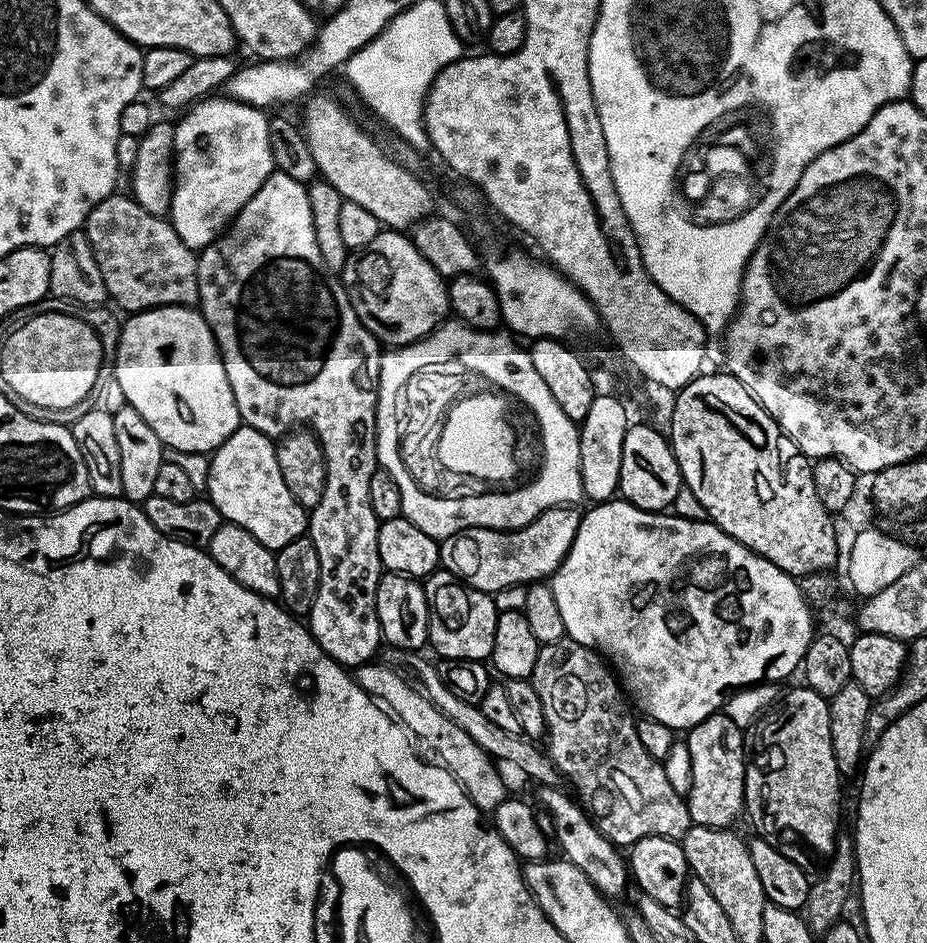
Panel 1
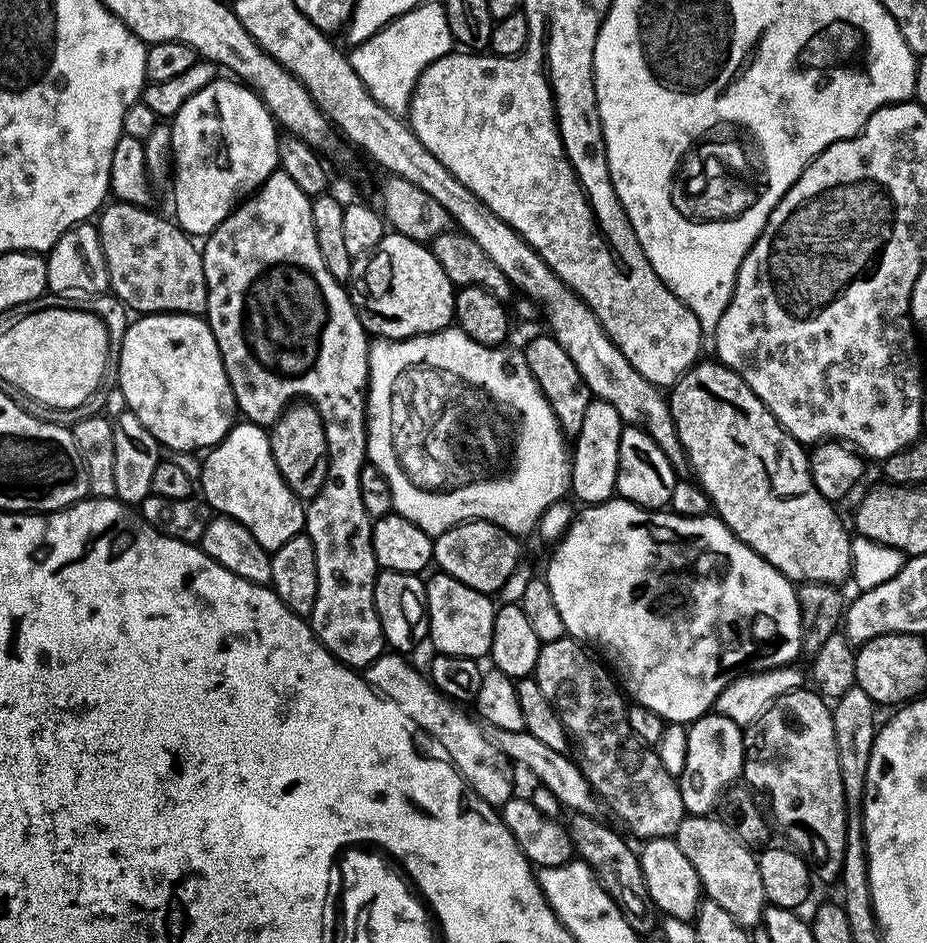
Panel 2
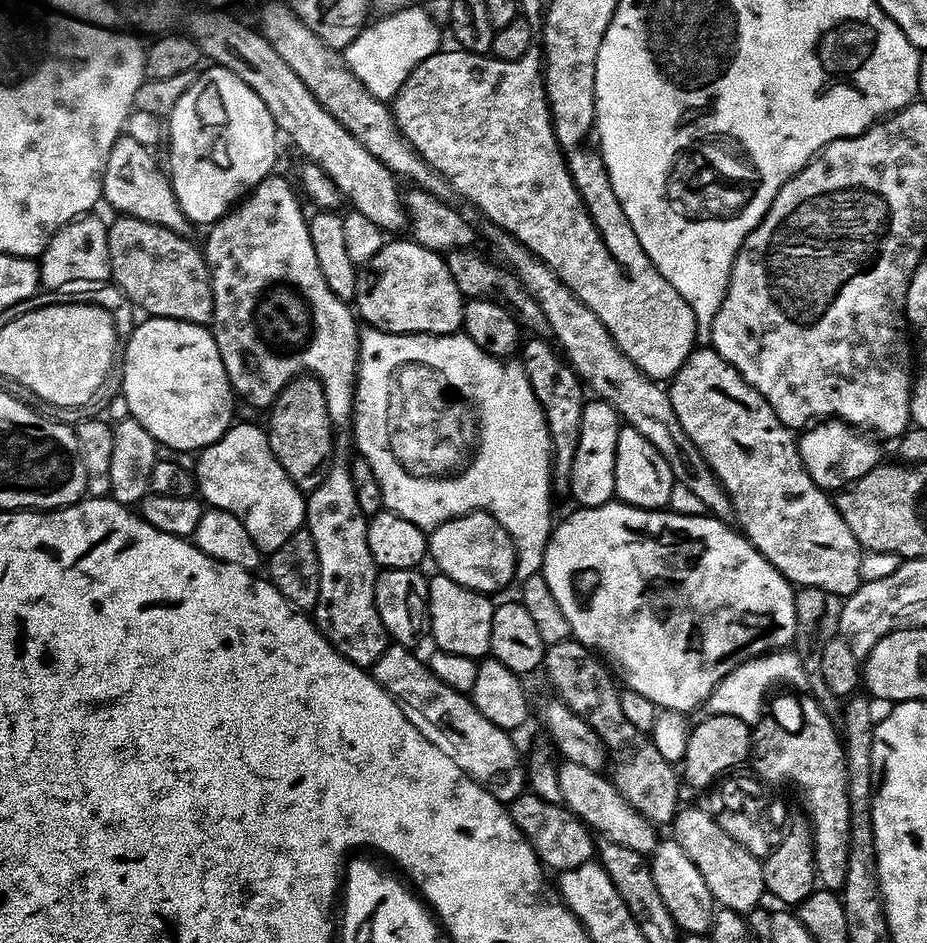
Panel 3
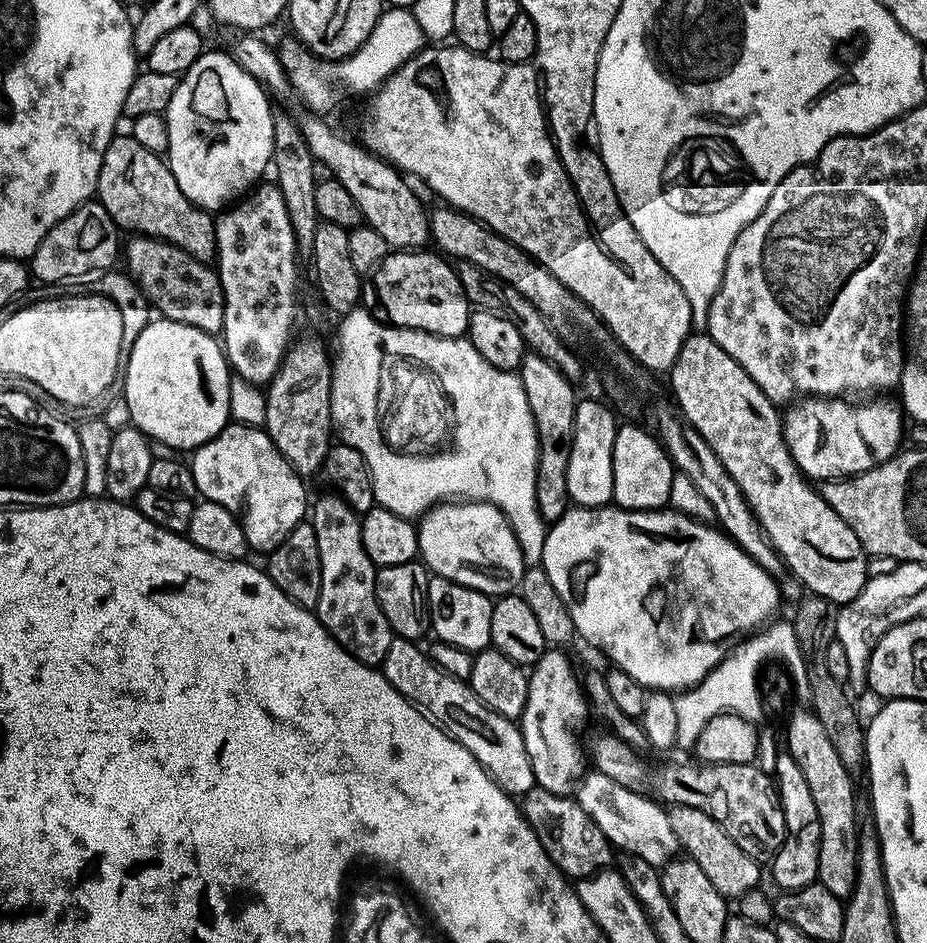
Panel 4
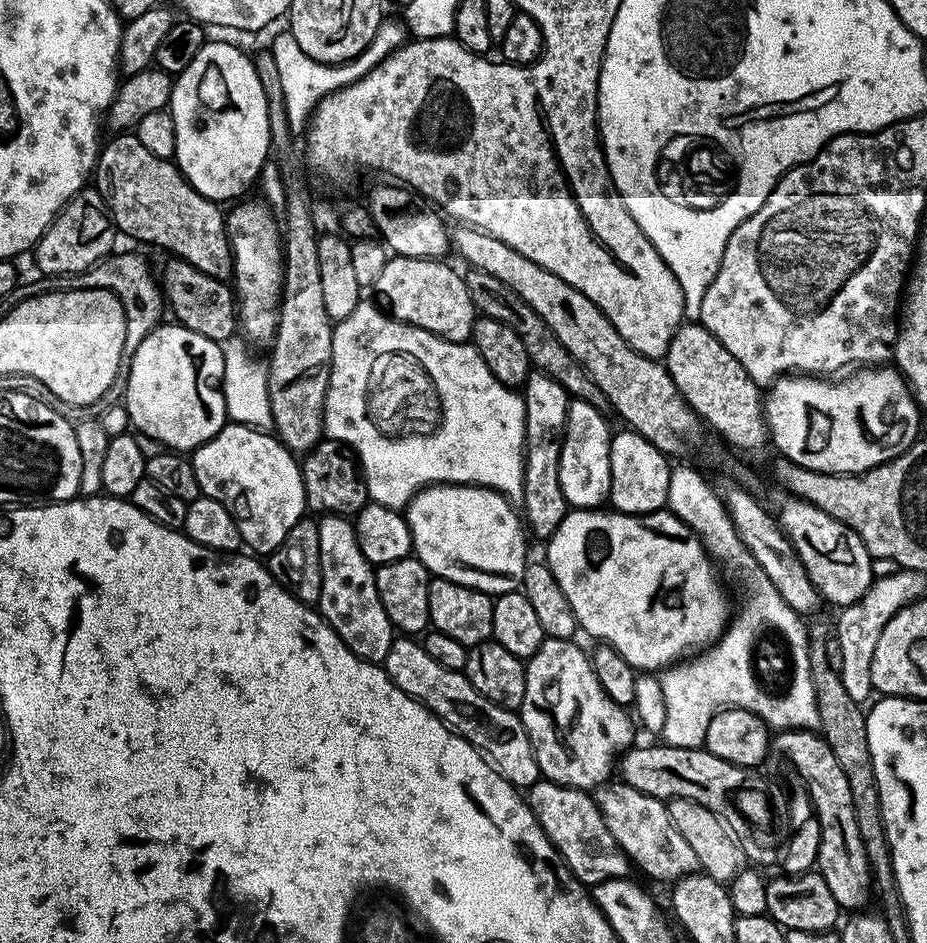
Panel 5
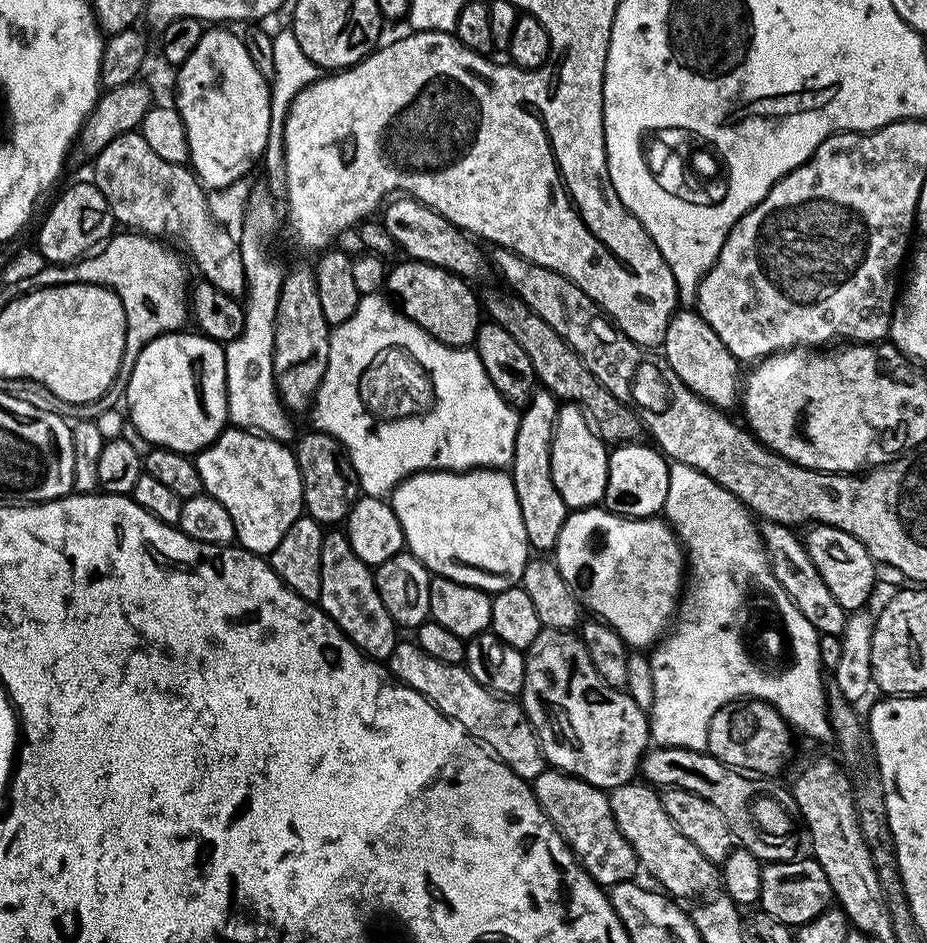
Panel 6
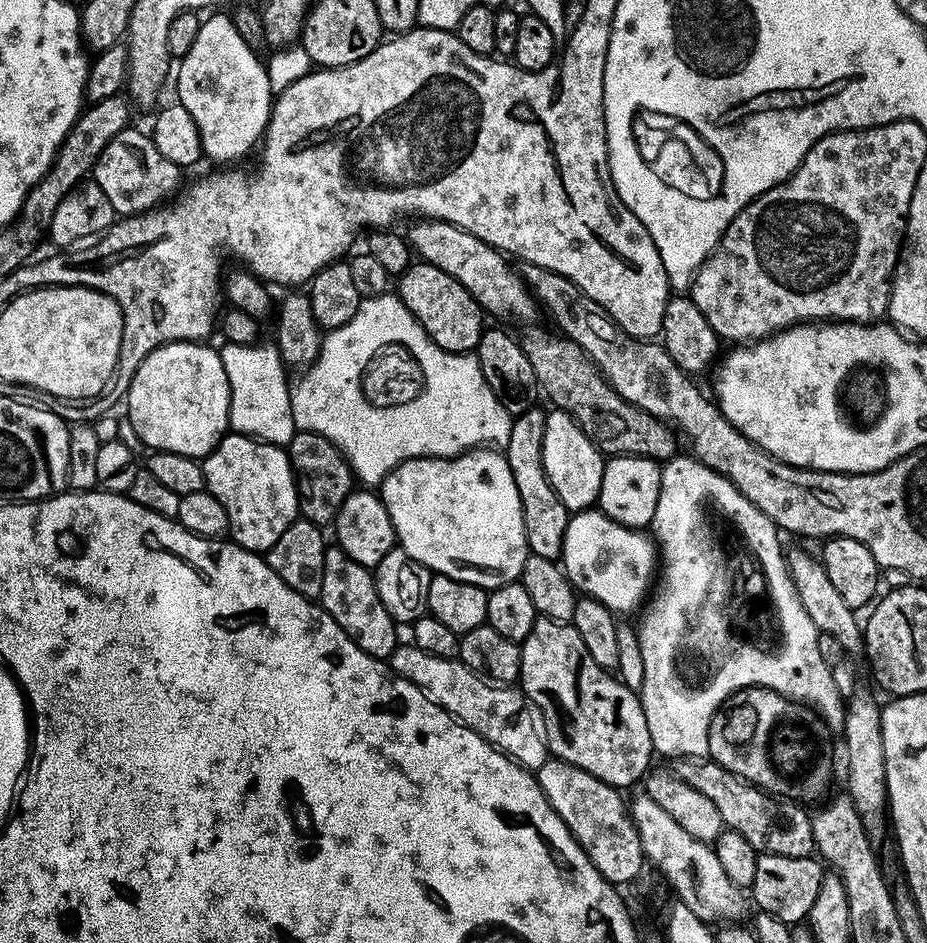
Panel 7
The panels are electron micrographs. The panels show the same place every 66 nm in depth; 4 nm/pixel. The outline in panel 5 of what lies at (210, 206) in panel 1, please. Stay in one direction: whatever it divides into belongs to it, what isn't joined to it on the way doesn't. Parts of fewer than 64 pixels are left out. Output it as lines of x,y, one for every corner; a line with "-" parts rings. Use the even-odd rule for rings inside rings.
209,39
198,50
198,55
186,70
182,70
172,85
170,111
174,118
174,142
176,154
174,163
182,175
188,179
190,186
198,190
207,200
225,202
243,197
248,187
260,179
260,169
270,156
268,112
266,95
262,83
255,73
252,56
242,49
227,44
224,40

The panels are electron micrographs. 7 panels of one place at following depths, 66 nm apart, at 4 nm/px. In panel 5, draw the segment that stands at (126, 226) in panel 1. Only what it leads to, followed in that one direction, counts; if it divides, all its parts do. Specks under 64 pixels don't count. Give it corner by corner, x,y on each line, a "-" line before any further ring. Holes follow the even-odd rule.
168,258
168,261
158,268
158,280
162,285
167,307
176,315
173,316
175,323
194,330
194,334
202,334
202,338
217,342
231,341
235,337
232,335
237,335
236,297
225,281
210,274
202,274
202,270
190,266
190,262
175,258

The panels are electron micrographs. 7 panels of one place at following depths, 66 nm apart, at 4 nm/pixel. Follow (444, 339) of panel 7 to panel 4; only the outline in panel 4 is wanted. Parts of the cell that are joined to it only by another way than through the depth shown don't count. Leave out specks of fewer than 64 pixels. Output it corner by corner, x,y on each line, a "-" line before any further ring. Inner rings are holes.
428,250
389,251
388,257
371,273
372,292
387,323
397,328
460,338
468,331
470,305
456,276
456,268
443,255
435,255
431,256

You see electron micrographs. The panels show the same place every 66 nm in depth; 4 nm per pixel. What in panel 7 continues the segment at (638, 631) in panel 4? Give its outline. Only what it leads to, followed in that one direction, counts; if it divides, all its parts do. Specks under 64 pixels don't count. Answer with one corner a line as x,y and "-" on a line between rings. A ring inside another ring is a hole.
599,510
577,512
566,526
562,567
577,593
593,596
614,614
632,612
648,596
658,564
658,548
651,535
627,528

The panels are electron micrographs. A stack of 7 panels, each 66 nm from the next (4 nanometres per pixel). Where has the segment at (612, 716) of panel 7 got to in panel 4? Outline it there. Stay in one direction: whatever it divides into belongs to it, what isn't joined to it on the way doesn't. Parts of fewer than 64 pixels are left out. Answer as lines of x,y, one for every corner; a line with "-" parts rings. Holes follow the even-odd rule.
546,650
538,663
528,672
526,710
520,715
520,733
526,742
526,754
534,770
536,787
550,790
550,794
572,796
586,771
586,752
576,731
590,716
590,709
582,687
564,650

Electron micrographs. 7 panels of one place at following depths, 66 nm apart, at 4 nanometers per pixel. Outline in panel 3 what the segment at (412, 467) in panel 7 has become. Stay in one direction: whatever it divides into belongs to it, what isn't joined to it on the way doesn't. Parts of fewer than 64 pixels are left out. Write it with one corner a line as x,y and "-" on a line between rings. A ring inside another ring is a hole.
467,512
431,529
428,536
428,556
439,571
454,582
476,592
493,594
512,580
512,571
518,563
518,552
513,539
489,512

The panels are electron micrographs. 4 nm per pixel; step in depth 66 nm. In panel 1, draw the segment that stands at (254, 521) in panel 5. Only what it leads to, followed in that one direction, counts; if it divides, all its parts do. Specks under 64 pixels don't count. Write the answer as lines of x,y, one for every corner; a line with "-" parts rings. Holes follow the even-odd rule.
247,426
237,428
222,446
211,453
208,462
207,499
229,524
250,530
262,546
278,550
305,535
309,513
290,494
278,470
276,444
273,437

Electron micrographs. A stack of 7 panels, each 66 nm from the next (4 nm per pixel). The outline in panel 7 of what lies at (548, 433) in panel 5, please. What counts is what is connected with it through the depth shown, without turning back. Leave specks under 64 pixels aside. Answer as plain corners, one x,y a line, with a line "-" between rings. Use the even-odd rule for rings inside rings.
531,408
526,410
526,414
513,419
509,441
502,447
502,451
510,466
510,474
514,474
514,486
518,486
529,553
538,558
559,561
564,554
570,513
562,498
558,498
554,486
550,486
550,478
546,478
546,466
542,466
542,434
546,434
546,412
542,408

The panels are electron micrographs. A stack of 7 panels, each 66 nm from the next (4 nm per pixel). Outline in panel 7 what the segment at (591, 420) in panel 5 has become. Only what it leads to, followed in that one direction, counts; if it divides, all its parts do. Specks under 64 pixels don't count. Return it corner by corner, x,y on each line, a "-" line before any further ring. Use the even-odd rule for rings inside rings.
552,408
547,413
546,434
542,434
542,466
546,466
546,478
550,478
550,486
554,486
569,513
591,509
599,501
604,462
595,440
584,433
570,413
561,408

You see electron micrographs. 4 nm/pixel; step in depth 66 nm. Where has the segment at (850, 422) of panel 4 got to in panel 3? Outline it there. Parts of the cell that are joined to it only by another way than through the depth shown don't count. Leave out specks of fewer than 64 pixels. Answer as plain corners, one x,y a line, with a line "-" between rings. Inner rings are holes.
835,418
813,423
798,440
804,469
819,488
840,490
845,486
851,486
858,478
862,478
869,470
881,463
879,446
871,444
867,438
869,439
867,435
857,431
853,425

